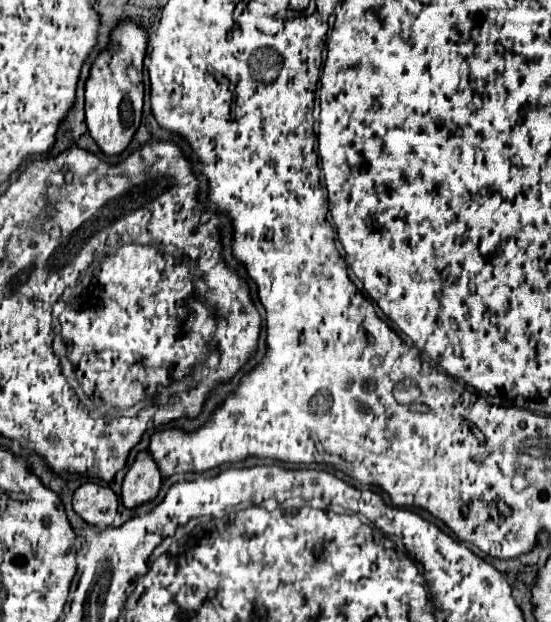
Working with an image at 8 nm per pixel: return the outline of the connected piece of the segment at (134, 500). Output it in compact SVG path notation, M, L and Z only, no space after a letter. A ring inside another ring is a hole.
M141 450L122 483L121 500L127 508L145 504L157 496L161 488L161 474L149 450Z

